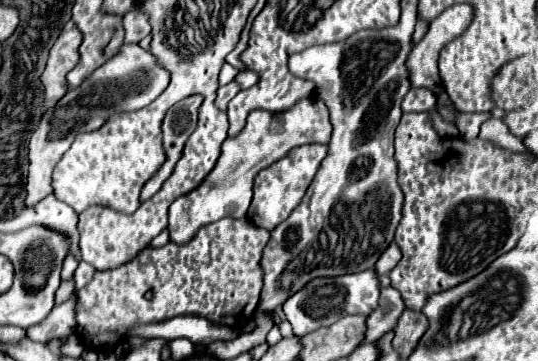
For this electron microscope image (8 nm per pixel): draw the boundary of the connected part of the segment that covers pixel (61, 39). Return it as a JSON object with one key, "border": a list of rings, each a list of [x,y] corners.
{"border":[[[69,21],[61,29],[55,45],[51,47],[45,71],[39,77],[45,89],[45,99],[65,95],[65,73],[73,69],[73,65],[77,65],[79,45],[81,45],[81,31],[75,27],[73,21]]]}

